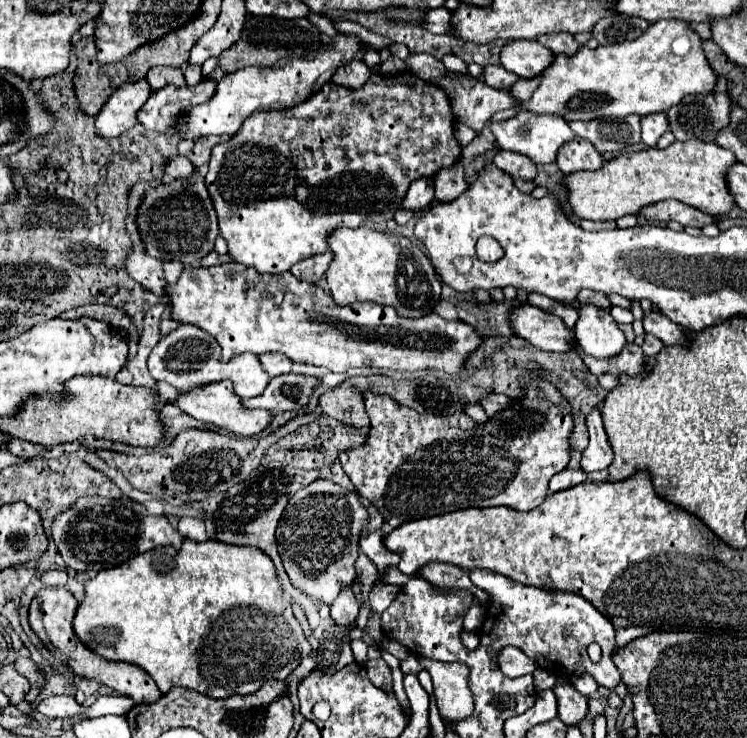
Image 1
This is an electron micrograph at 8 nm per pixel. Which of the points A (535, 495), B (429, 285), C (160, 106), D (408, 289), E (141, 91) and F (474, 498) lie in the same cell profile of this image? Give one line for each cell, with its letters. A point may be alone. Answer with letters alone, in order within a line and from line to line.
A F
B D
C
E

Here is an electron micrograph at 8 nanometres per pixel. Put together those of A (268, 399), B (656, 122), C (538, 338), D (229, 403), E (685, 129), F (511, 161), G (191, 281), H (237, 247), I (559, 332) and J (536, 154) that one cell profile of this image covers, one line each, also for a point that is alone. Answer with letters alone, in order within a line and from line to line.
A
B
C I
D
E
F
G
H
J

